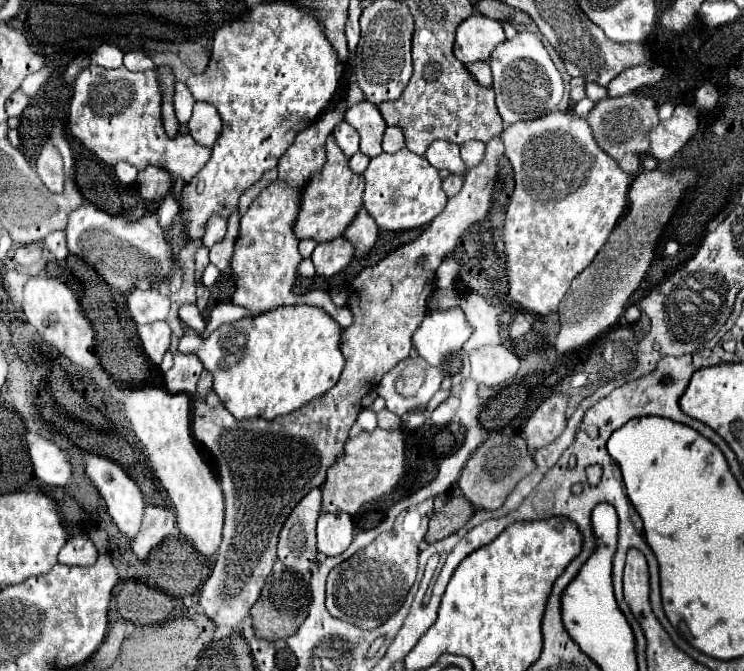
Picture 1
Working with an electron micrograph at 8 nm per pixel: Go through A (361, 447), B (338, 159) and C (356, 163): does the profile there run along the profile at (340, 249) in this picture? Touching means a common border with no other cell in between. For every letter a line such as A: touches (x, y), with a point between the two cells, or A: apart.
A: apart
B: touches (329, 240)
C: apart

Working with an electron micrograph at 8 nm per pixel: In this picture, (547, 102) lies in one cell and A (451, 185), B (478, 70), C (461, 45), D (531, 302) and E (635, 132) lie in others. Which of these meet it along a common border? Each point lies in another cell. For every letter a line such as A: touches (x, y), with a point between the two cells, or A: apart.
A: apart
B: touches (491, 73)
C: touches (494, 47)
D: touches (528, 120)
E: apart

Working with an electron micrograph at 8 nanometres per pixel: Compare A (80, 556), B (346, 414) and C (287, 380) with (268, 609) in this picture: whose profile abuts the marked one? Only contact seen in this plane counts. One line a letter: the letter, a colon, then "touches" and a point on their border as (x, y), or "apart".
A: apart
B: touches (260, 594)
C: apart

